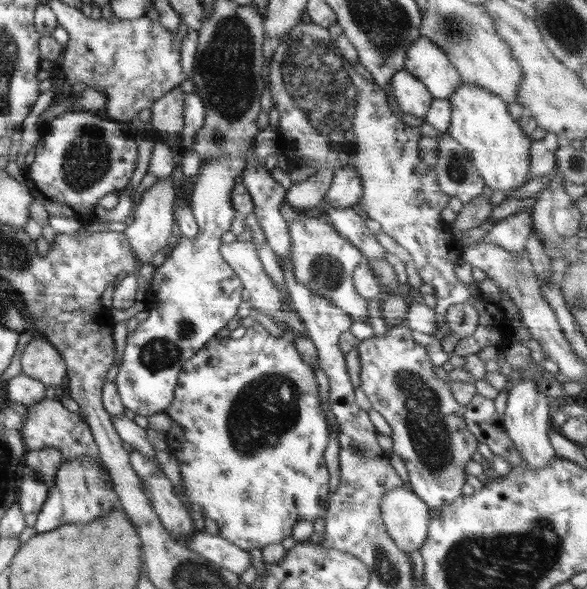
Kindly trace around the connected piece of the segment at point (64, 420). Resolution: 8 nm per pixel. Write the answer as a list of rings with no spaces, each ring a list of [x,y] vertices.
[[[45,399],[27,409],[27,419],[21,429],[23,443],[29,451],[39,451],[47,447],[55,447],[61,450],[63,462],[69,462],[81,456],[99,456],[98,447],[95,443],[89,425],[83,417],[71,412],[61,404],[59,400]]]

